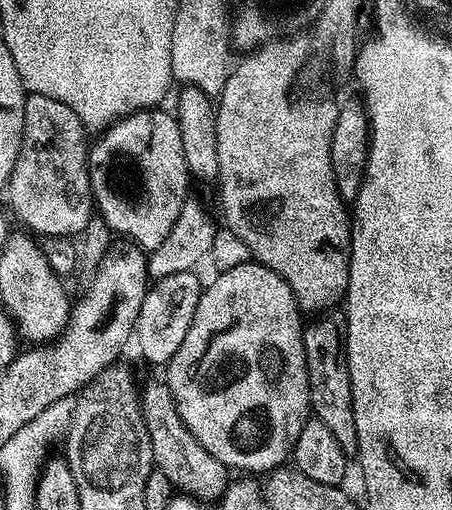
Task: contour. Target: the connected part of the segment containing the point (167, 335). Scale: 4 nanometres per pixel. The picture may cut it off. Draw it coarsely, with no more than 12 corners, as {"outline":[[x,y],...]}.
{"outline":[[194,270],[147,287],[136,344],[169,365],[196,314]]}

